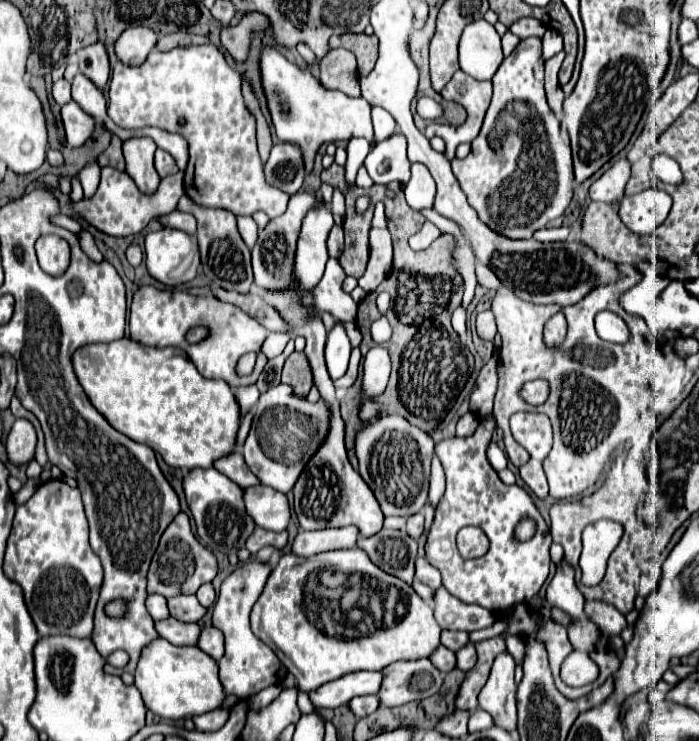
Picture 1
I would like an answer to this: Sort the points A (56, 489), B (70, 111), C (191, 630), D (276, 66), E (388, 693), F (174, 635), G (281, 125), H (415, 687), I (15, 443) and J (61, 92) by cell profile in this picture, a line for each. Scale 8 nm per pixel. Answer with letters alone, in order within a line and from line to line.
A
B
C F
D G
E H
I
J

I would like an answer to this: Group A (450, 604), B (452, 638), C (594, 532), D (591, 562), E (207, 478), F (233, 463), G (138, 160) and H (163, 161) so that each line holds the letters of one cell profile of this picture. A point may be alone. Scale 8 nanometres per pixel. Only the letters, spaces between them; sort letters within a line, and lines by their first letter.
A
B
C D
E
F
G
H

